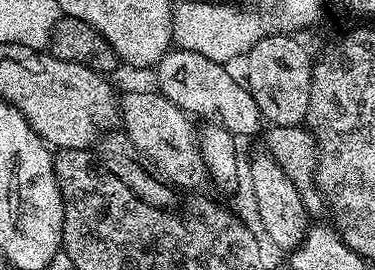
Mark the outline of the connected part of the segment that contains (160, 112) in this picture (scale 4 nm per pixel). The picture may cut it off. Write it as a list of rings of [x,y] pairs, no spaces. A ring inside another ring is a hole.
[[[128,91],[119,96],[122,129],[146,153],[164,178],[177,188],[200,187],[209,182],[208,170],[202,161],[197,128],[192,128],[190,115],[164,95],[152,91]]]

